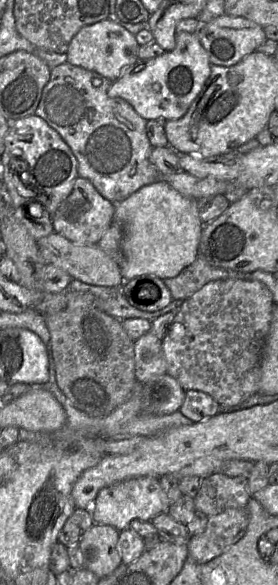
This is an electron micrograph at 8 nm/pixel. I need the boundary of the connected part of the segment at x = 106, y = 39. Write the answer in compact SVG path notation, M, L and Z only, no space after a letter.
M109 19L84 26L73 37L67 50L67 63L96 72L112 82L138 60L138 47L134 34Z

